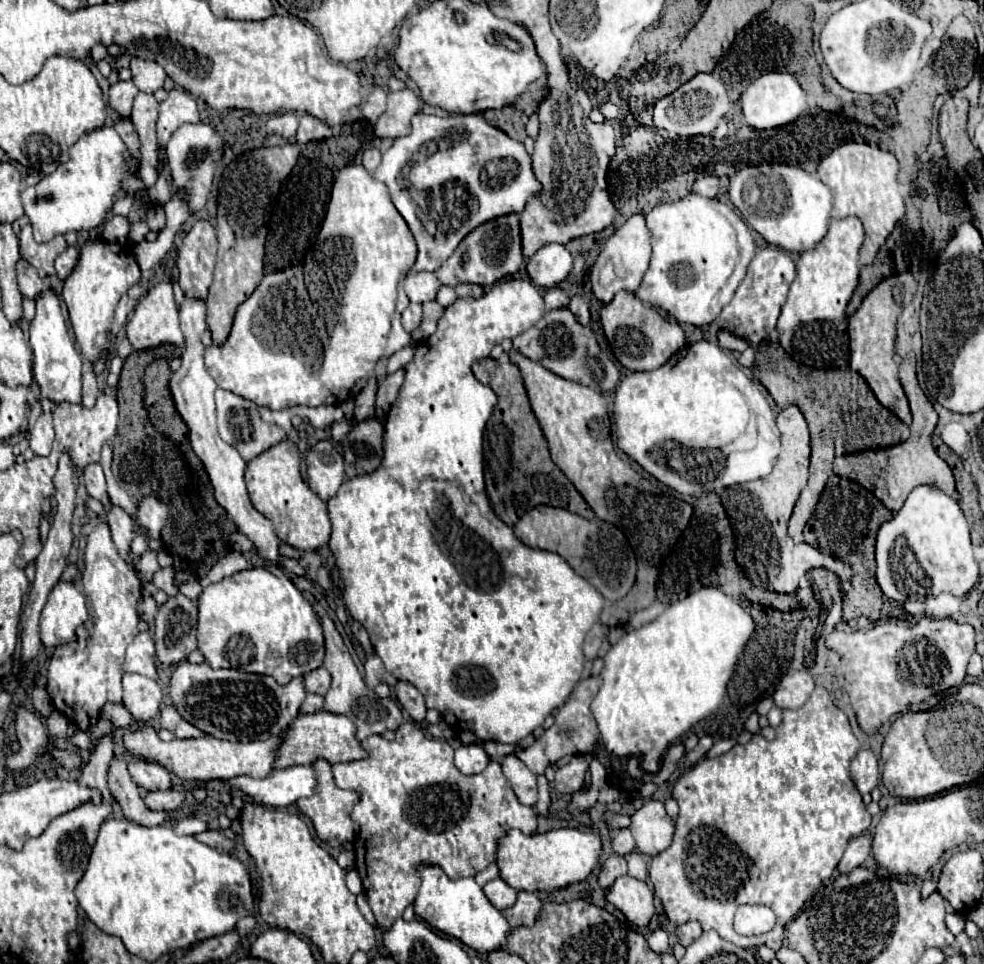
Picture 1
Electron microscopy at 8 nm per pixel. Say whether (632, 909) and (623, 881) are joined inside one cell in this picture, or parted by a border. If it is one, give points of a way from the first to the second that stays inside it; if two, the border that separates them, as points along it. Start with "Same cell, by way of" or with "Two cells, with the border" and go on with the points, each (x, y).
Same cell, by way of (627, 895)

